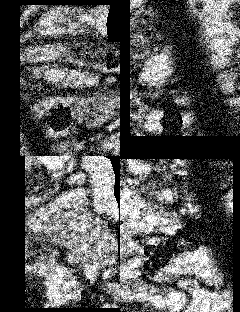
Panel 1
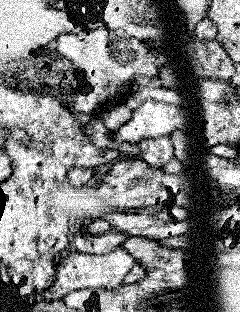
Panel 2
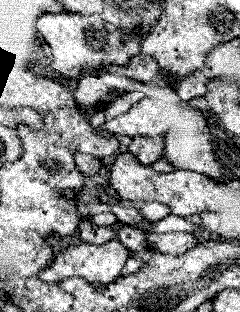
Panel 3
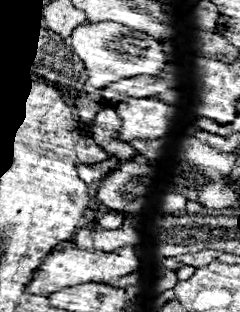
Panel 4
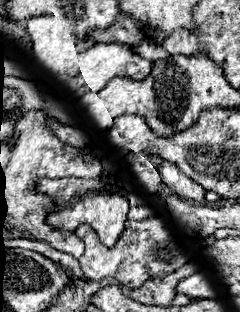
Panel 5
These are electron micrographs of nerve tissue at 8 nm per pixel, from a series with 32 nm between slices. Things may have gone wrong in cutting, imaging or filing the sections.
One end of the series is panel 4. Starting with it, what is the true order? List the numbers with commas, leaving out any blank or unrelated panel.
4, 2, 3, 1, 5

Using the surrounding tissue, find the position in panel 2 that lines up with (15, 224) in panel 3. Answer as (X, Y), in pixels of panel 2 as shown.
(13, 245)

